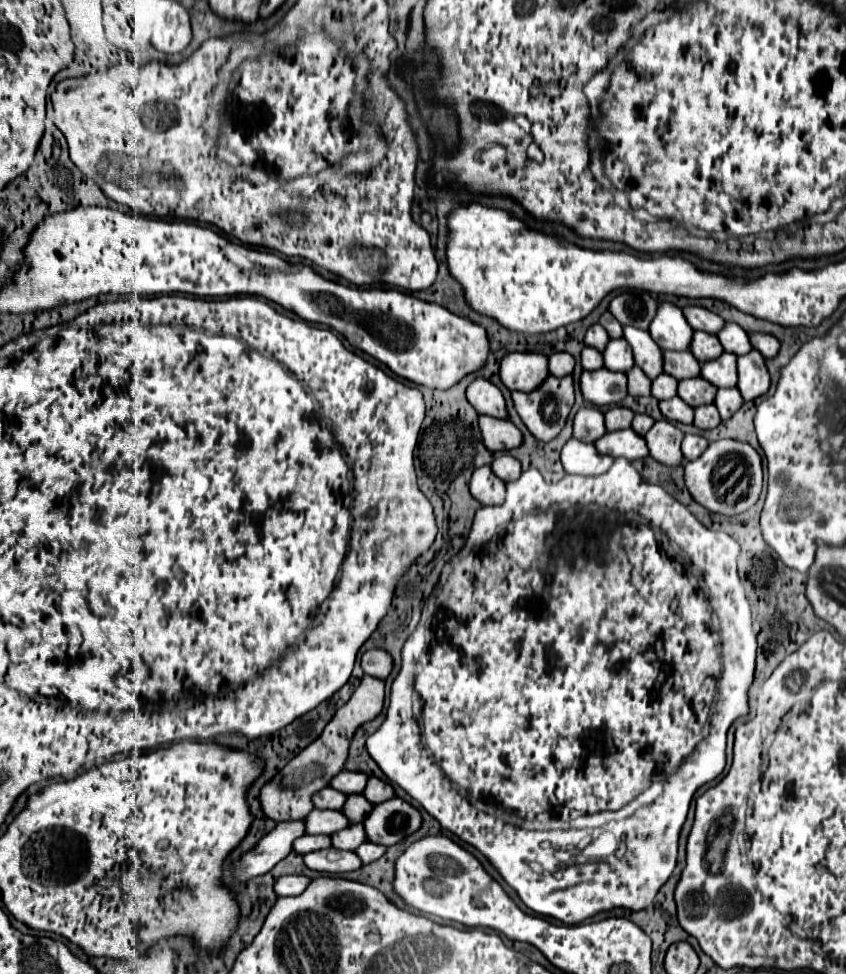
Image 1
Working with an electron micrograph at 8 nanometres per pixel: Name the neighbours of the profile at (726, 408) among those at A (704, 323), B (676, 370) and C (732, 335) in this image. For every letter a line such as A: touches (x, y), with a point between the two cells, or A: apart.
A: apart
B: apart
C: apart

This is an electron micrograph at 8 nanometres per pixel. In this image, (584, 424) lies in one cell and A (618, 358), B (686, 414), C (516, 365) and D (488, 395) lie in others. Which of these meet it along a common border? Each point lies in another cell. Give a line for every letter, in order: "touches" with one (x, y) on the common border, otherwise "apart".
A: apart
B: apart
C: apart
D: apart

